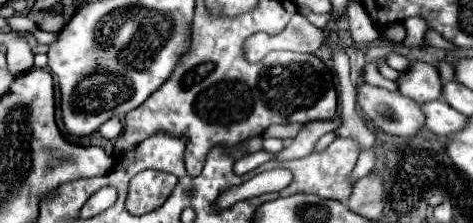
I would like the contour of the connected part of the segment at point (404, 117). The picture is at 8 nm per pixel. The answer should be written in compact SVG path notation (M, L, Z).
M363 82L357 88L357 104L361 114L387 134L413 136L423 126L419 104L399 92L389 92Z

